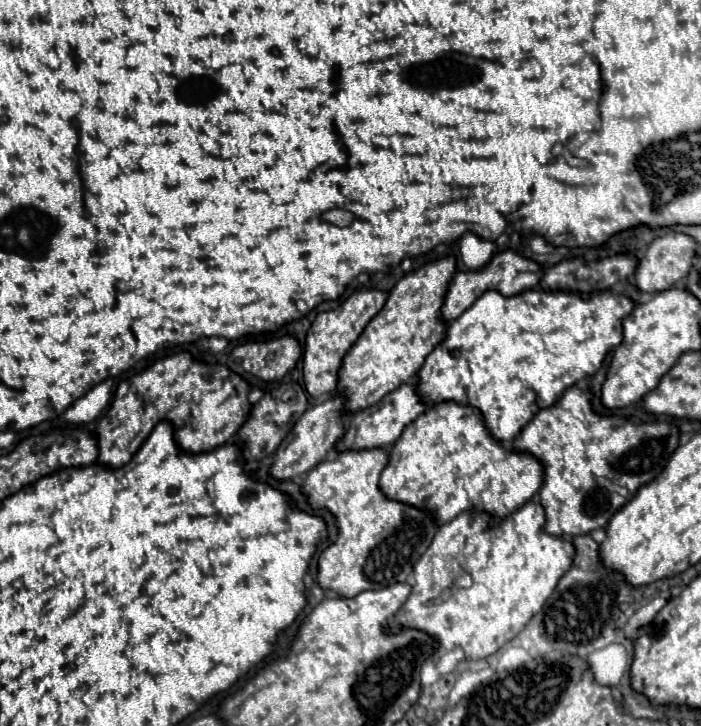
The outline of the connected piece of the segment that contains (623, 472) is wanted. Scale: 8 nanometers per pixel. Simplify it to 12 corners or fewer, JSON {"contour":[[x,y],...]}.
{"contour":[[570,387],[512,449],[544,467],[544,531],[604,527],[678,447]]}

